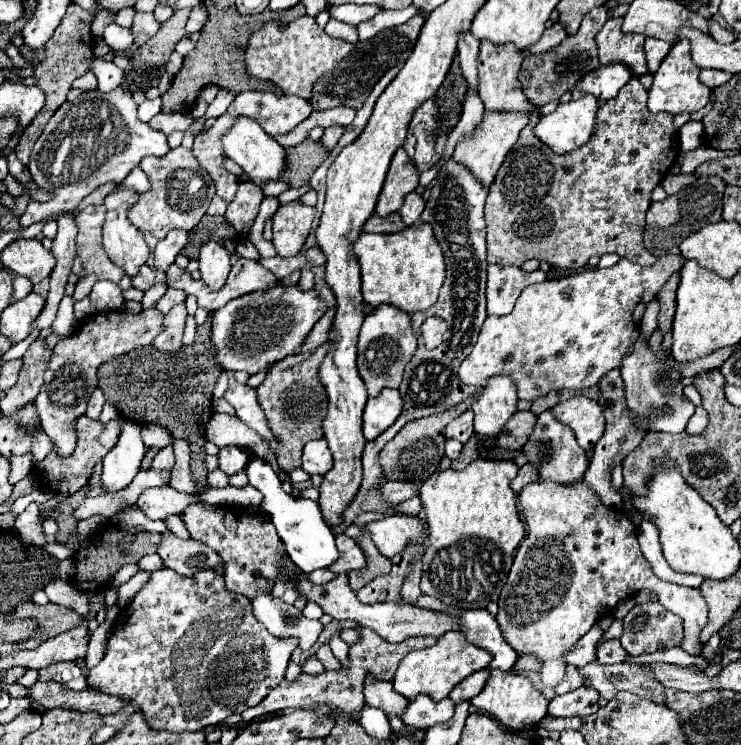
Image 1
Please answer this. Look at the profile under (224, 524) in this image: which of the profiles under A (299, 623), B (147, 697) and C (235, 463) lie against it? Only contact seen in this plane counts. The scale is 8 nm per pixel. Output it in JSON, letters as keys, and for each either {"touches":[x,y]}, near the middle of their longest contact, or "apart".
{"A":{"touches":[259,587]},"B":{"touches":[232,591]},"C":"apart"}

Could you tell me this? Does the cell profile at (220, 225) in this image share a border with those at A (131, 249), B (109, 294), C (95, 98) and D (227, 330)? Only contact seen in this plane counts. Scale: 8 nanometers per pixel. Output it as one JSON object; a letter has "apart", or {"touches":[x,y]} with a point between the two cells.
{"A":"apart","B":"apart","C":"apart","D":"apart"}

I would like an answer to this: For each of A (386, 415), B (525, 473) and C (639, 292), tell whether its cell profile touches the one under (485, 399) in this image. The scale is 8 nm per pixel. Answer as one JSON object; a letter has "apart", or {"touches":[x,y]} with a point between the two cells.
{"A":"apart","B":"apart","C":{"touches":[508,378]}}

